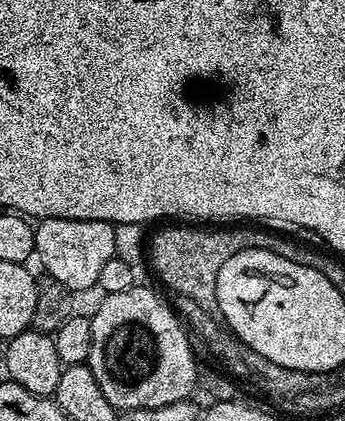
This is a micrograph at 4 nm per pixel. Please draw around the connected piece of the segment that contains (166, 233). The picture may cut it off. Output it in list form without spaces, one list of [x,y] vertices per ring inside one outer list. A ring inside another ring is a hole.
[[[164,224],[160,231],[150,238],[150,266],[156,269],[156,274],[176,293],[180,298],[189,298],[201,304],[212,304],[216,301],[216,289],[218,288],[218,272],[226,260],[230,260],[232,253],[232,234],[226,234],[222,228],[215,230],[199,230],[199,225],[184,224],[188,226],[176,226],[180,224]]]

